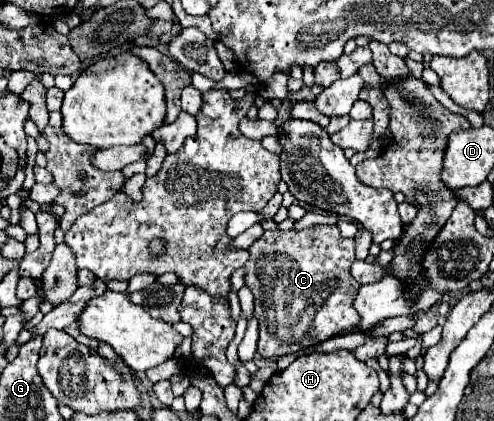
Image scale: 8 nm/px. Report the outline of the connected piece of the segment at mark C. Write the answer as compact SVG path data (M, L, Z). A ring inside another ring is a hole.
M310 226L306 230L268 230L250 248L246 262L246 286L256 298L256 314L260 318L258 354L262 358L278 358L284 354L296 354L308 346L316 346L328 338L352 334L360 326L360 316L354 310L354 300L360 284L352 280L350 266L356 260L354 240L342 238L336 226Z

